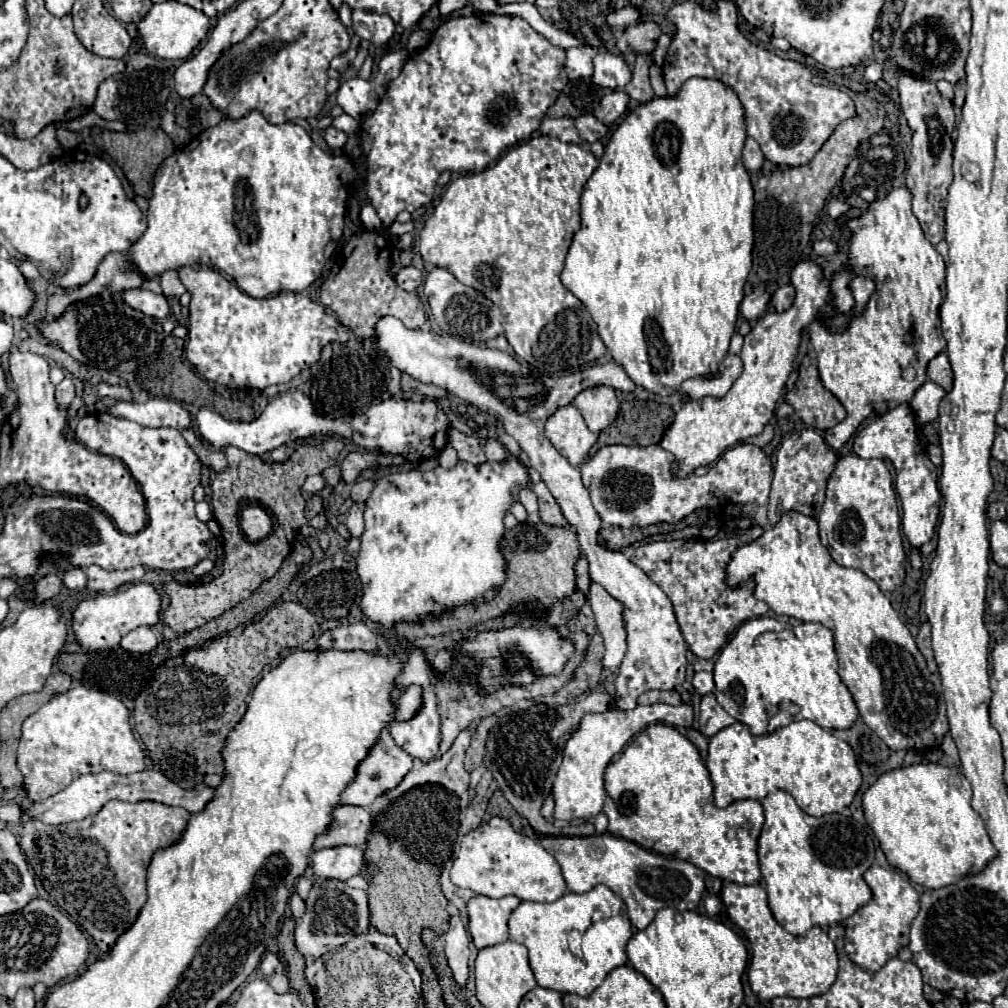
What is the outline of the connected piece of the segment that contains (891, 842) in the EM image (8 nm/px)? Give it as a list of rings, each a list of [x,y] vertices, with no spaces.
[[[919,763],[883,773],[863,795],[863,813],[881,843],[887,861],[909,875],[913,883],[929,889],[947,887],[965,875],[975,875],[995,859],[997,851],[987,835],[981,815],[971,807],[971,783],[959,769],[939,763]]]

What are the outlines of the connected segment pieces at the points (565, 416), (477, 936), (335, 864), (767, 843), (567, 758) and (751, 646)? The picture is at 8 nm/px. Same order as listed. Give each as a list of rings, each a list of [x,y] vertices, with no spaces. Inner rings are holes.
[[[573,405],[557,409],[547,419],[545,435],[553,447],[575,467],[589,459],[589,451],[597,443],[597,435],[589,431],[583,415]]]
[[[477,895],[469,901],[469,933],[477,949],[493,947],[509,941],[507,919],[519,907],[517,897],[501,897],[491,899]]]
[[[355,845],[329,847],[313,853],[313,871],[321,879],[347,881],[357,875],[361,867],[361,851],[357,851]]]
[[[781,789],[775,793],[769,793],[761,801],[761,805],[765,809],[765,825],[759,835],[759,851],[757,851],[761,875],[767,885],[769,909],[773,911],[773,917],[791,935],[805,935],[811,927],[817,927],[817,925],[829,927],[829,925],[841,923],[847,917],[851,917],[859,907],[867,905],[873,899],[871,889],[863,879],[863,873],[875,861],[873,835],[867,827],[855,825],[849,819],[841,821],[841,817],[849,817],[843,813],[811,817],[795,803],[795,799],[787,791],[781,791]]]
[[[637,705],[633,711],[617,711],[609,709],[605,713],[597,715],[585,715],[581,719],[581,725],[577,733],[567,741],[563,763],[559,767],[557,779],[553,783],[553,795],[555,795],[555,819],[571,821],[571,819],[593,819],[601,813],[603,803],[607,799],[607,791],[603,787],[603,773],[609,761],[623,751],[627,741],[635,737],[641,729],[645,729],[651,723],[665,723],[673,727],[691,727],[693,723],[693,707],[689,705]]]
[[[757,617],[745,621],[735,637],[723,647],[715,661],[715,697],[719,705],[737,721],[745,723],[753,735],[765,735],[793,721],[811,719],[823,729],[847,729],[859,717],[855,701],[839,679],[837,651],[833,633],[819,623],[789,625],[773,617]]]

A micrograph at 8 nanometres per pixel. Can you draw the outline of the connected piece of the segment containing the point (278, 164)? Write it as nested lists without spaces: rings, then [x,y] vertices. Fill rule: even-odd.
[[[253,111],[251,115],[247,115],[239,121],[223,119],[217,127],[211,127],[211,129],[203,131],[187,147],[177,149],[171,157],[167,157],[163,161],[163,165],[159,167],[159,171],[155,175],[153,197],[149,201],[149,213],[147,213],[149,215],[149,227],[141,235],[141,239],[129,249],[127,255],[145,279],[159,277],[163,271],[169,271],[169,269],[179,269],[183,265],[197,265],[199,263],[199,265],[219,269],[221,273],[227,273],[229,277],[235,279],[239,289],[243,289],[251,297],[267,297],[271,293],[281,293],[281,291],[303,291],[321,275],[323,265],[325,265],[323,251],[325,251],[327,243],[329,241],[339,241],[339,237],[343,235],[345,203],[347,203],[347,195],[349,195],[349,185],[355,181],[355,177],[357,177],[357,171],[341,149],[329,149],[329,151],[319,149],[311,141],[311,137],[307,135],[307,131],[303,127],[295,125],[295,123],[271,125],[257,111]]]

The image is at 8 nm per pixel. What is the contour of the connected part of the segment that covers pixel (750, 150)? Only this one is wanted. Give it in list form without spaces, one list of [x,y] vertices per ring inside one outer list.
[[[751,137],[745,139],[745,147],[743,147],[743,165],[749,169],[749,171],[759,171],[761,165],[763,165],[763,153],[759,149],[759,143]]]

